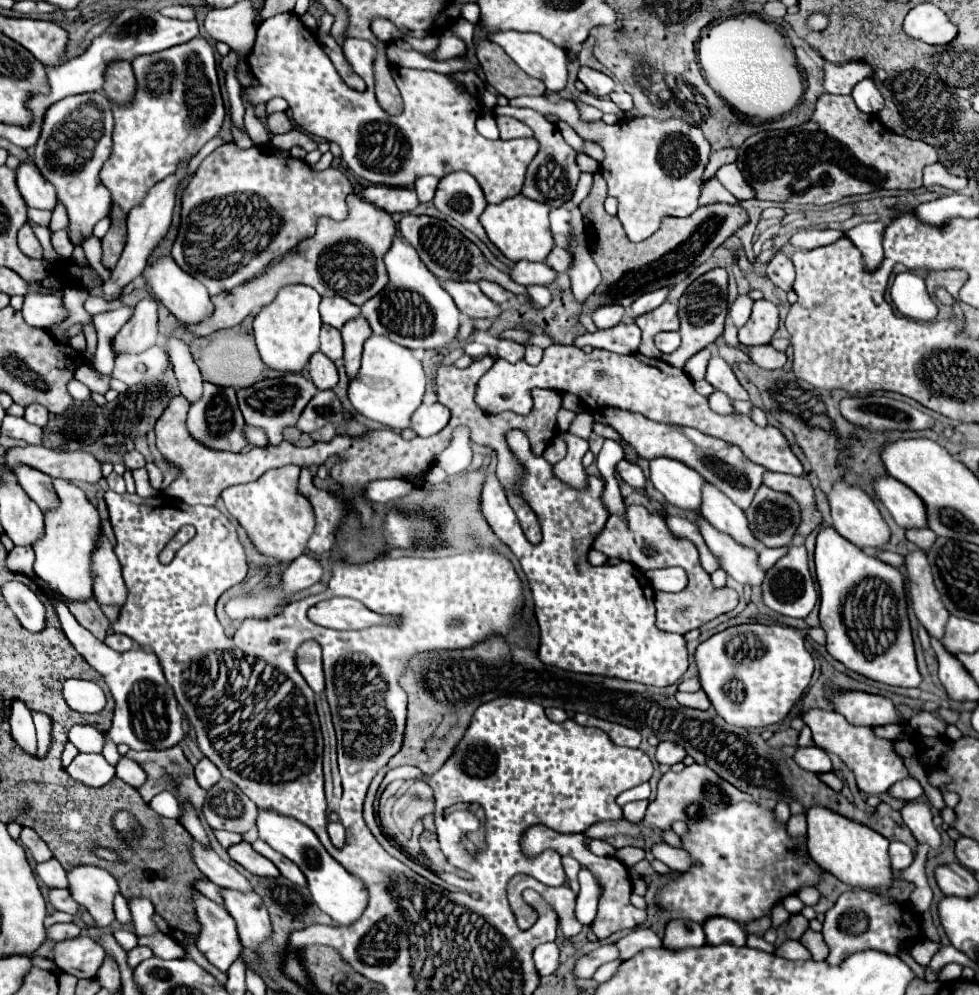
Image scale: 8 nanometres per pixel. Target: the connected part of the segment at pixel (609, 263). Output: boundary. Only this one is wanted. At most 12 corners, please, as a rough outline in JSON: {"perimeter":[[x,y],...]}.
{"perimeter":[[596,172],[580,204],[602,272],[584,312],[680,284],[744,220],[740,206],[664,218],[644,242],[606,214]]}

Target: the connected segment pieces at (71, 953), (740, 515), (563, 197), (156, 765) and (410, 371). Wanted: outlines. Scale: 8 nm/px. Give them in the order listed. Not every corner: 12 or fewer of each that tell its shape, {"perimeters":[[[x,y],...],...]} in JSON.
{"perimeters":[[[88,936],[54,946],[54,962],[78,979],[96,977],[104,949]],[[704,484],[700,510],[736,542],[762,550],[740,510],[716,486]],[[496,106],[540,142],[522,194],[550,208],[578,184],[576,150],[532,108]],[[180,746],[128,750],[148,774],[138,788],[146,802],[170,790],[202,810],[206,790]],[[370,336],[348,384],[358,414],[408,428],[426,378],[412,350]]]}

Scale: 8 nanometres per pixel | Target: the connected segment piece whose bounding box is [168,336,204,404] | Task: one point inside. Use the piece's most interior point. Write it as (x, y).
(189, 378)

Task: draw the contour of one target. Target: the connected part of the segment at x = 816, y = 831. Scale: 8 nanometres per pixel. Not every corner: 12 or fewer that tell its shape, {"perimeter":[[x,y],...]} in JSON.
{"perimeter":[[810,808],[808,852],[852,888],[892,882],[888,840]]}

